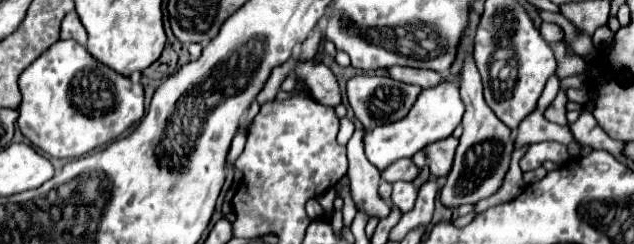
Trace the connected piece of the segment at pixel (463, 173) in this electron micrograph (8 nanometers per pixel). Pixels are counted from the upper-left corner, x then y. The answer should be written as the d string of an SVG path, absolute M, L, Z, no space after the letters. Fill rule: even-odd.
M467 55L461 67L461 101L465 105L463 115L463 135L459 139L459 149L455 153L455 165L445 179L441 189L441 203L447 207L459 207L463 203L477 203L493 195L509 169L509 159L513 153L511 131L497 119L497 115L489 109L483 99L481 77L475 65L473 55Z

